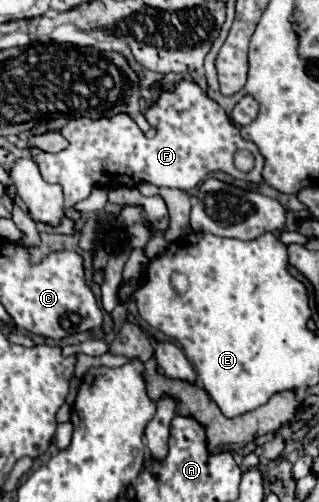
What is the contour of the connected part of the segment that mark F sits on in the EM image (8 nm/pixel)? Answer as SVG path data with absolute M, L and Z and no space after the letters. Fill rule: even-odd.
M180 82L176 90L172 92L162 92L162 96L144 112L148 124L158 128L158 134L154 138L146 138L144 132L136 126L136 122L130 116L116 114L112 118L100 118L100 120L90 120L90 118L78 118L70 120L62 134L70 142L70 146L64 152L58 154L48 154L32 148L32 154L36 158L36 164L40 168L40 174L44 180L52 184L60 184L64 190L64 206L72 208L76 202L84 200L90 196L94 186L136 186L138 182L150 182L156 186L166 186L166 188L178 188L178 190L192 190L196 188L208 174L222 170L238 180L248 180L248 182L262 182L262 166L264 166L264 156L256 148L256 144L242 140L238 128L228 122L226 112L210 100L194 82ZM238 150L250 150L254 154L254 168L250 172L240 172L234 162L232 154Z

